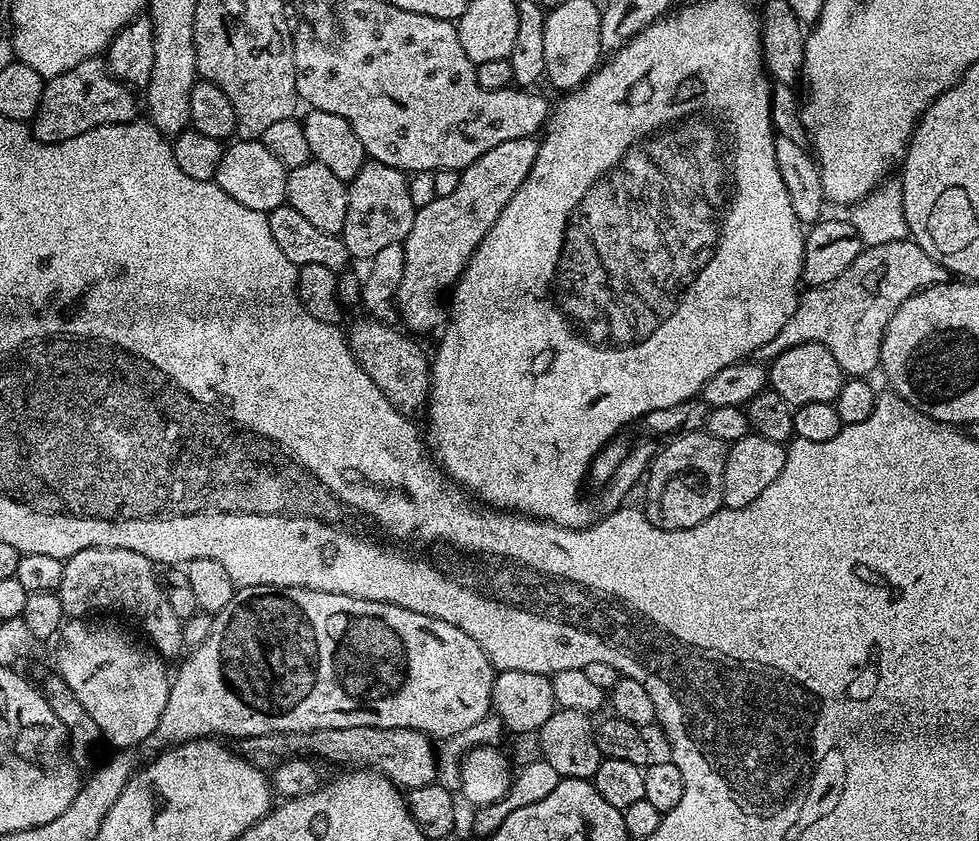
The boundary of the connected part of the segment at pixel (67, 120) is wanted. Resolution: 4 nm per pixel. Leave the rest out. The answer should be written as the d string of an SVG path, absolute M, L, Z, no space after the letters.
M93 58L74 66L61 76L51 77L44 85L42 102L35 118L30 122L30 131L42 144L61 144L100 124L122 124L129 119L132 96L129 85L120 83L108 70L103 59Z

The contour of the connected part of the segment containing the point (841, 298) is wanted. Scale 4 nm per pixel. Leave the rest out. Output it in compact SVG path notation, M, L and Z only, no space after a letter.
M911 238L866 246L834 282L825 287L808 288L806 294L797 299L794 314L787 319L786 325L770 342L758 346L751 359L770 364L794 346L818 344L831 350L845 375L852 378L868 376L879 367L885 326L898 306L930 285L949 283L951 276Z

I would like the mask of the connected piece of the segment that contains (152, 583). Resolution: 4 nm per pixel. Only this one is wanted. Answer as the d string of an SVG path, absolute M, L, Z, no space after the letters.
M87 548L78 550L69 560L64 561L62 570L62 582L59 586L60 601L64 607L64 615L68 618L88 618L92 612L121 612L124 616L136 620L136 624L145 632L147 643L155 648L161 656L171 658L179 657L180 651L185 651L183 640L184 625L178 618L174 606L170 606L165 585L160 585L156 577L157 565L150 558L138 554L134 550L122 550L121 548Z

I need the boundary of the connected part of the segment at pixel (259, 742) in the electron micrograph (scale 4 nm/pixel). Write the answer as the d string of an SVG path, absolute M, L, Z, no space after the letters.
M346 726L309 732L271 732L240 736L238 743L241 758L250 762L250 766L261 770L277 768L282 762L293 758L315 758L317 761L329 760L332 764L344 764L340 766L367 766L389 776L404 790L430 786L437 779L438 752L434 746L432 749L433 737L418 730Z

